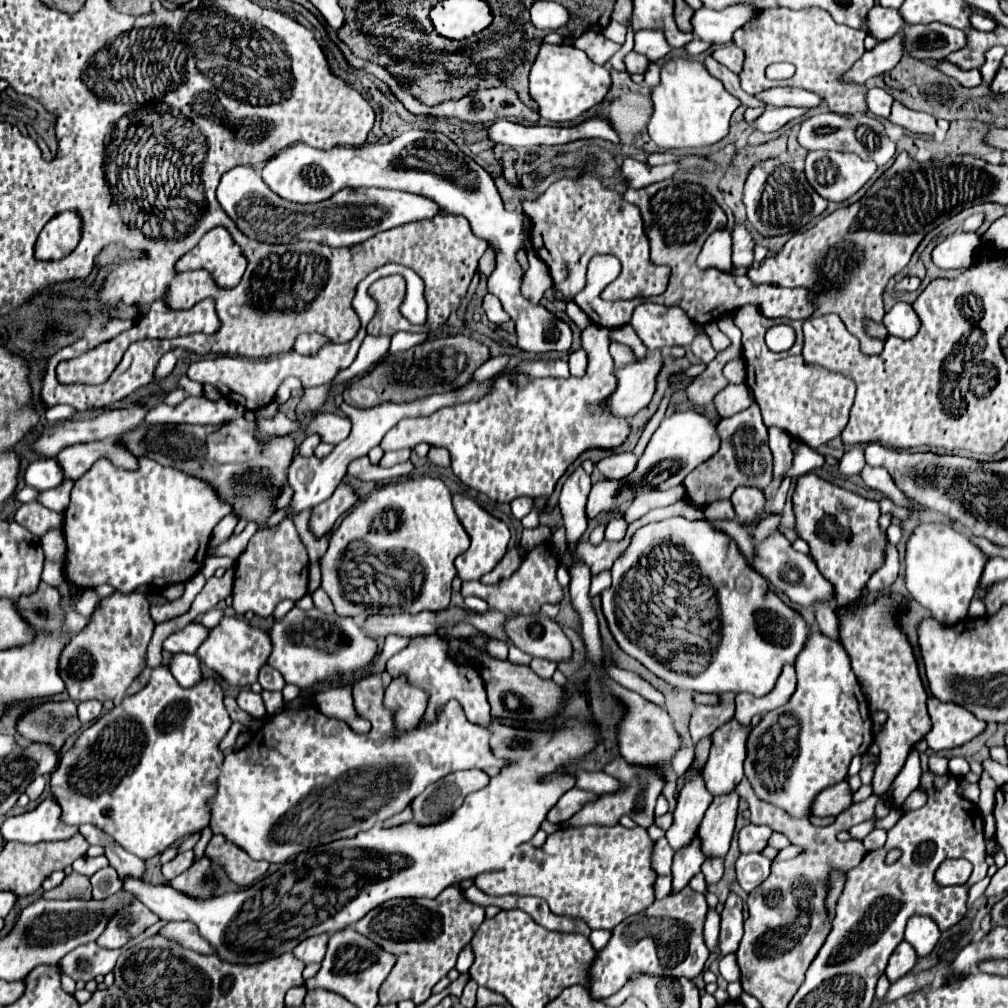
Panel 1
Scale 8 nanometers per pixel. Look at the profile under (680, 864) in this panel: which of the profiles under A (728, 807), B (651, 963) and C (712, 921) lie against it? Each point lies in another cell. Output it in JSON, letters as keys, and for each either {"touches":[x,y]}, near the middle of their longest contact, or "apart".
{"A":{"touches":[699,847]},"B":{"touches":[680,891]},"C":"apart"}

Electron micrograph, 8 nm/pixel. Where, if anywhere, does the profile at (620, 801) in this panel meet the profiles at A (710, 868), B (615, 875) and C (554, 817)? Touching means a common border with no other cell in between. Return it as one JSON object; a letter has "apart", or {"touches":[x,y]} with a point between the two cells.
{"A":"apart","B":{"touches":[590,824]},"C":{"touches":[579,808]}}

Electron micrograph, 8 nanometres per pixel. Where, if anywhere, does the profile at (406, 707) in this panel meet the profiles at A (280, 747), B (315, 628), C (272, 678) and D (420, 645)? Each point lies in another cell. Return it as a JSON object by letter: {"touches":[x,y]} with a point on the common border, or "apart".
{"A":{"touches":[392,717]},"B":"apart","C":"apart","D":{"touches":[418,688]}}

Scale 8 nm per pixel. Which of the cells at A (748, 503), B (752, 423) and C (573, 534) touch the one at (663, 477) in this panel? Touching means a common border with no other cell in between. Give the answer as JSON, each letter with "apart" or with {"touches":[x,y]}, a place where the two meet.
{"A":"apart","B":{"touches":[709,456]},"C":{"touches":[586,503]}}

